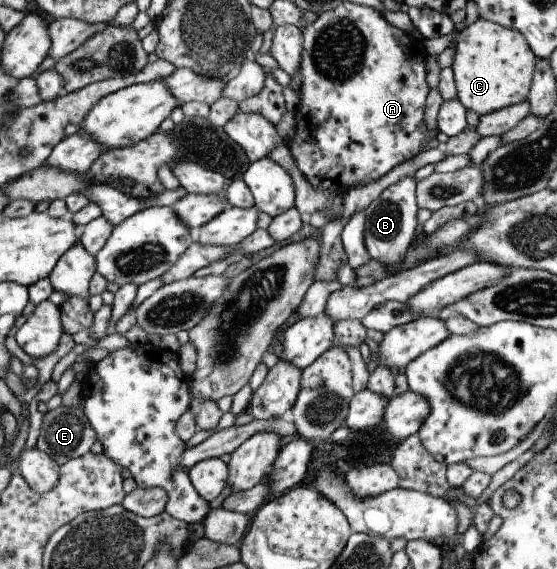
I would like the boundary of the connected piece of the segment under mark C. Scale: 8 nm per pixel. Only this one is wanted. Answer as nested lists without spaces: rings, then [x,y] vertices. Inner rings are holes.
[[[479,19],[457,34],[454,45],[452,78],[456,98],[466,110],[483,116],[526,101],[537,58],[519,31]]]

